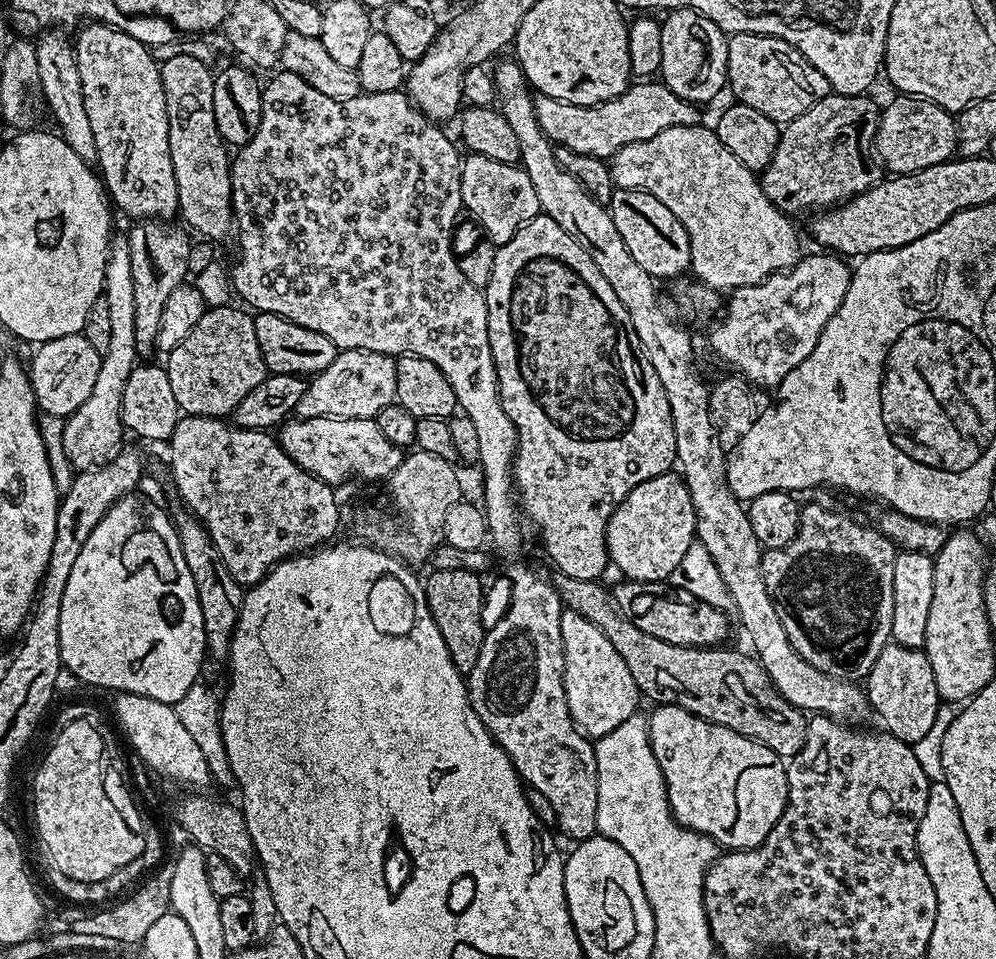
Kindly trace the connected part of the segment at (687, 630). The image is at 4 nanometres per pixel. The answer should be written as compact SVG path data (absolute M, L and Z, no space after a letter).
M624 582L617 592L614 592L614 603L616 609L624 615L630 622L634 622L634 626L638 626L638 630L642 630L642 634L651 634L653 638L662 638L662 642L670 642L674 646L690 646L692 648L710 648L713 646L720 646L725 643L724 640L728 636L728 620L724 617L725 611L720 608L715 608L711 603L702 602L696 597L695 592L688 591L687 587L675 586L676 588L667 588L669 585L664 582L657 582L655 584L641 584L639 582Z

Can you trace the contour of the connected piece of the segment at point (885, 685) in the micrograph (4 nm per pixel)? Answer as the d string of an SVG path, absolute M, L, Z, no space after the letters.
M889 642L882 654L874 658L874 666L866 677L866 695L874 716L884 723L881 724L883 731L909 746L915 746L930 726L934 726L934 718L942 707L928 655L921 649L907 648L895 642Z

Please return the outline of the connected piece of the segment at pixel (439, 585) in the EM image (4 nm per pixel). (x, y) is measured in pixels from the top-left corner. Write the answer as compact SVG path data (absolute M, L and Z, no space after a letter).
M436 568L423 581L424 593L428 609L438 626L438 634L442 634L442 642L446 642L446 650L450 650L450 658L454 666L462 674L470 673L478 662L478 654L482 654L484 645L484 584L481 573L470 570L442 570Z

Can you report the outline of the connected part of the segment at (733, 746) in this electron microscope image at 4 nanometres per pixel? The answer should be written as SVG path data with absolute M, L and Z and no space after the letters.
M673 704L651 709L648 737L664 779L668 809L683 828L709 836L721 849L757 848L788 801L785 761L774 750Z

